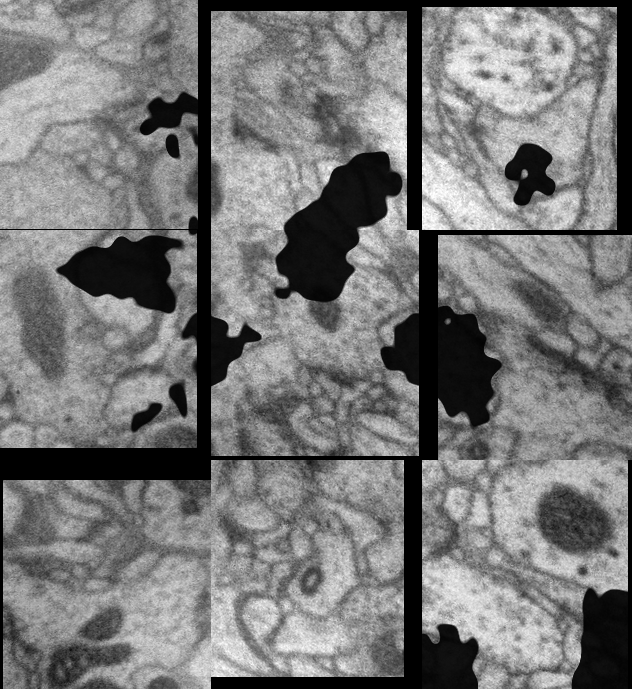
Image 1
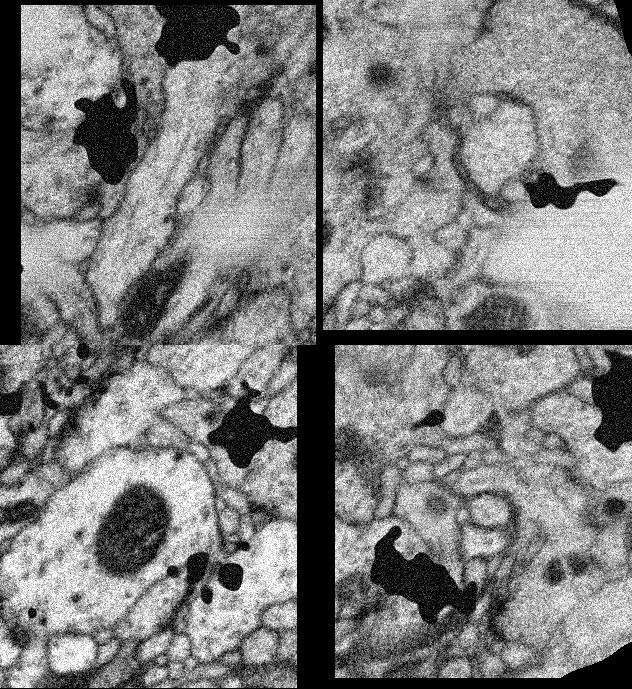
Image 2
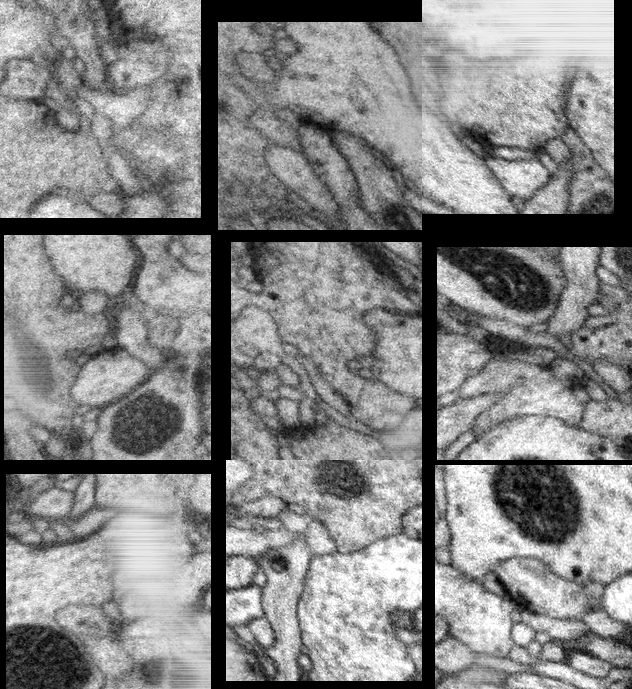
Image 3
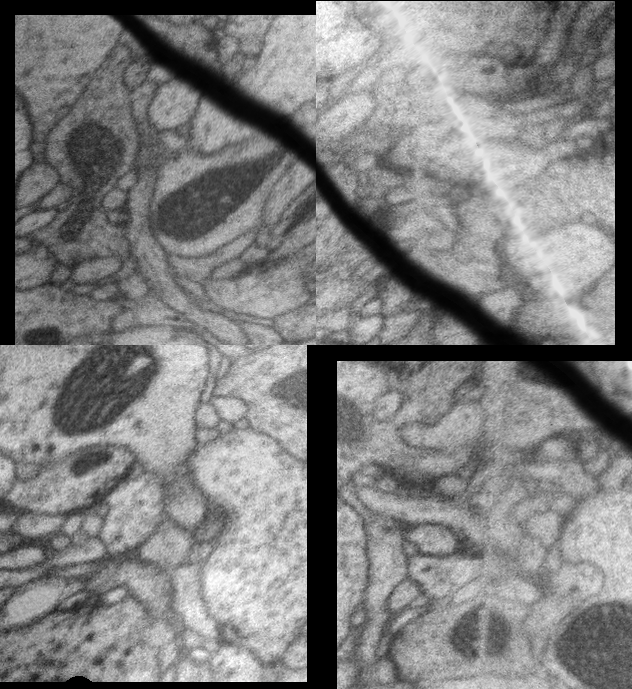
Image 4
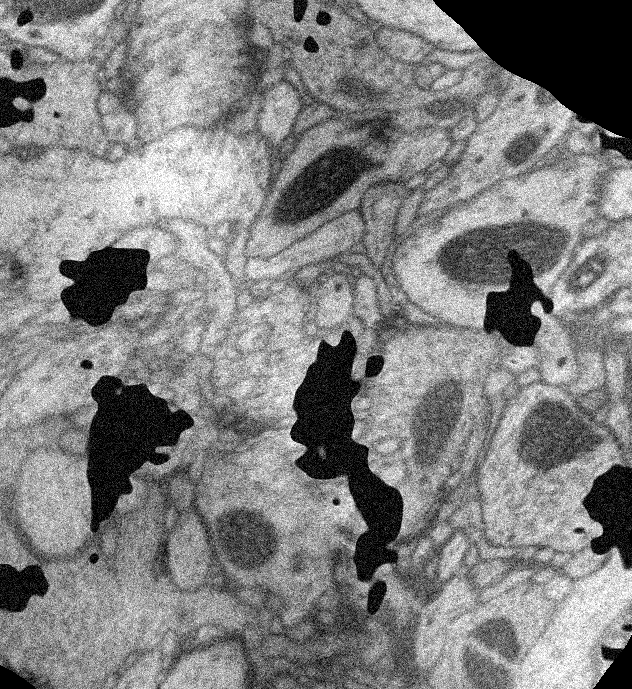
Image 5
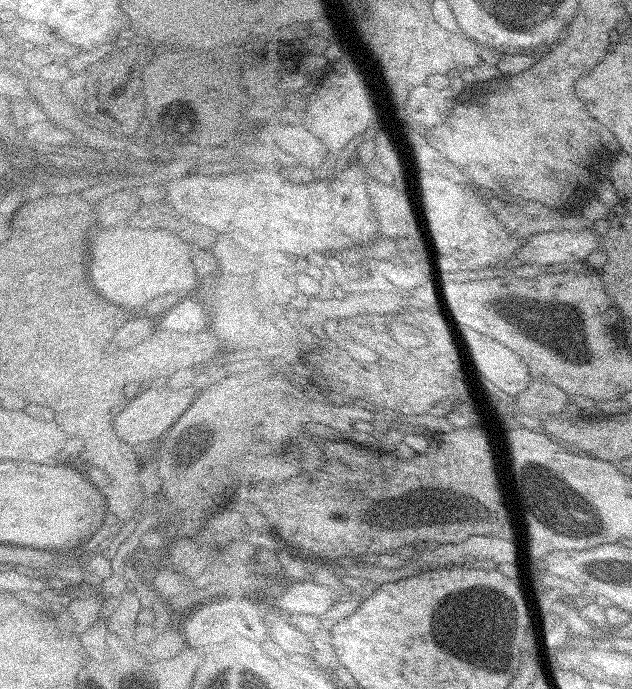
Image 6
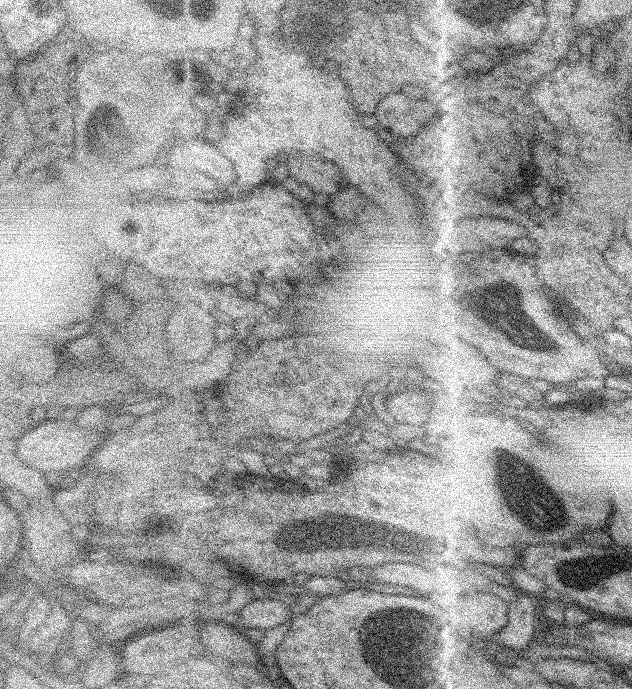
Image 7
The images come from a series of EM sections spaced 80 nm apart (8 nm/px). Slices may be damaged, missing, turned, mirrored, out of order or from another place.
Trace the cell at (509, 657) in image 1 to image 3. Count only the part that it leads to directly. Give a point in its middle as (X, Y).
(346, 612)

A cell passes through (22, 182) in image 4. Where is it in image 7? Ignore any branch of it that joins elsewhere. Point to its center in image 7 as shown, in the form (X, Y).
(620, 255)

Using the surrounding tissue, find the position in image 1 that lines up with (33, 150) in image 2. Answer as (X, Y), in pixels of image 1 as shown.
(558, 118)

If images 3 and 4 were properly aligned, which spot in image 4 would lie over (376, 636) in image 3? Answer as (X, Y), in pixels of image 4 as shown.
(251, 547)

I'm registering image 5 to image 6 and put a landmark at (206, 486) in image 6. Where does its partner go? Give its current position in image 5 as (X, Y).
(303, 556)

